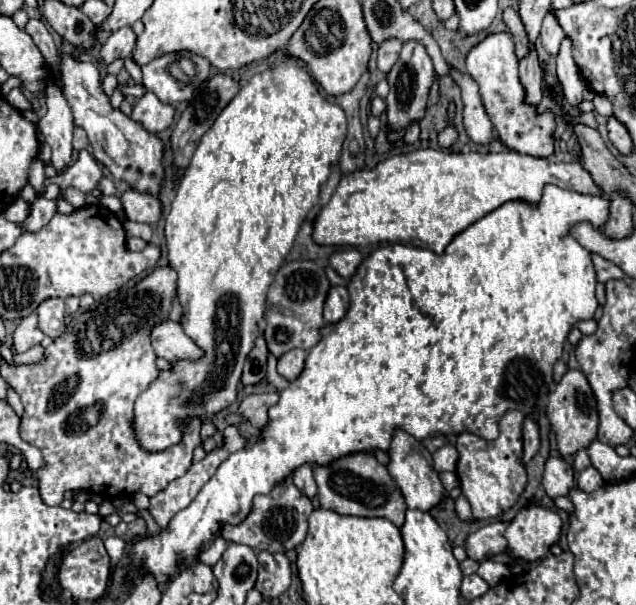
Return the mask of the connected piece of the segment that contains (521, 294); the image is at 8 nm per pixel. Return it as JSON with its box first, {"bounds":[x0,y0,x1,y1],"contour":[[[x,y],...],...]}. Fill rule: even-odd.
{"bounds":[132,185,610,587],"contour":[[[546,185],[538,205],[528,203],[528,201],[506,201],[504,205],[490,211],[488,215],[484,215],[482,219],[472,223],[468,229],[458,233],[450,241],[450,245],[444,249],[442,255],[436,255],[434,251],[422,251],[420,247],[404,245],[404,243],[378,247],[370,257],[366,257],[360,263],[358,271],[354,273],[354,277],[348,283],[350,309],[348,309],[346,317],[342,321],[338,321],[334,325],[326,325],[322,329],[322,339],[316,347],[310,349],[310,353],[306,357],[304,371],[300,373],[300,377],[296,381],[292,381],[288,385],[288,389],[284,389],[280,393],[278,405],[270,407],[270,425],[262,429],[260,439],[250,439],[252,447],[232,453],[218,467],[214,477],[200,489],[196,499],[186,509],[176,513],[176,517],[170,521],[168,529],[160,531],[160,535],[154,535],[154,537],[146,537],[146,539],[136,537],[134,549],[132,549],[134,563],[140,563],[146,571],[150,571],[156,577],[156,581],[160,583],[160,587],[164,587],[168,583],[168,579],[172,579],[174,575],[180,573],[180,569],[194,563],[196,555],[200,553],[200,547],[214,539],[214,535],[216,535],[216,531],[220,529],[222,523],[234,523],[236,525],[242,519],[246,519],[246,515],[250,513],[254,495],[268,493],[278,481],[288,477],[296,467],[300,467],[304,463],[326,465],[326,463],[330,463],[338,457],[344,457],[348,453],[354,453],[354,451],[374,451],[374,449],[388,451],[390,441],[392,441],[392,433],[394,433],[396,427],[404,429],[406,433],[410,433],[416,439],[426,439],[426,437],[438,435],[438,433],[450,435],[450,433],[462,433],[462,431],[476,433],[484,439],[496,439],[498,437],[498,423],[508,409],[522,409],[524,413],[528,413],[528,409],[532,409],[544,397],[548,397],[548,391],[550,391],[550,385],[552,385],[552,367],[562,357],[562,345],[564,345],[570,329],[576,323],[594,317],[598,301],[596,301],[596,295],[594,295],[596,271],[594,271],[594,263],[592,263],[592,253],[588,253],[572,237],[570,229],[576,223],[590,223],[594,229],[602,229],[606,225],[608,217],[610,217],[610,199],[608,197],[584,195],[584,193],[568,191],[568,189],[562,189],[562,187],[556,187],[556,185]],[[176,559],[180,559],[182,563],[176,565]]]}

